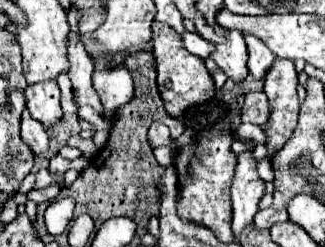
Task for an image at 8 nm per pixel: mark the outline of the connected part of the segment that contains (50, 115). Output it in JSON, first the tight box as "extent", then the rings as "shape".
{"extent":[25,81,63,127],"shape":[[[45,81],[27,87],[25,97],[31,117],[43,123],[45,127],[55,127],[63,119],[63,111],[59,105],[59,87],[55,81]]]}

